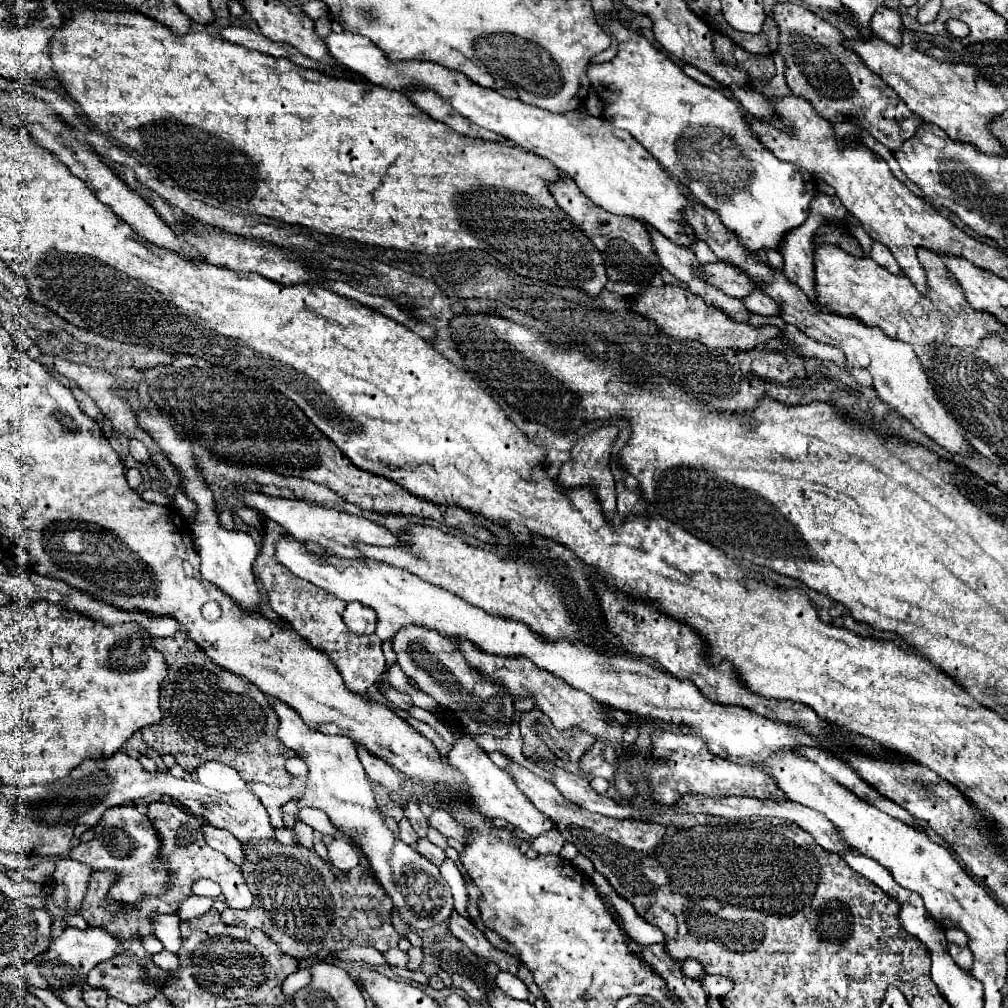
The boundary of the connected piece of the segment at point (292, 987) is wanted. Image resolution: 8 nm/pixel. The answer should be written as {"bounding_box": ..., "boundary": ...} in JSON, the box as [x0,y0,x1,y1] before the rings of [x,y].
{"bounding_box":[282,968,310,996],"boundary":[[[300,968],[294,974],[290,974],[284,984],[282,984],[282,992],[284,996],[294,996],[300,988],[304,988],[304,984],[308,984],[310,976],[308,976],[308,968]]]}

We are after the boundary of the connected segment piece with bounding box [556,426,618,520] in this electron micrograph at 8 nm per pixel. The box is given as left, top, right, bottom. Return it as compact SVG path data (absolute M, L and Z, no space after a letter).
M602 426L602 428L582 436L576 442L576 446L572 448L572 458L561 467L556 479L563 488L576 488L581 485L594 486L596 496L598 496L608 520L612 520L612 514L614 514L614 508L616 508L616 482L614 482L614 476L612 476L612 470L610 470L612 444L614 444L616 436L618 436L616 426Z

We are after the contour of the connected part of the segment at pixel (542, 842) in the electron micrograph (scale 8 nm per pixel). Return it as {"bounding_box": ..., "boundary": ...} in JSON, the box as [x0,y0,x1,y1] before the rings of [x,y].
{"bounding_box":[532,830,564,854],"boundary":[[[552,830],[552,832],[546,832],[542,834],[540,838],[532,838],[532,848],[538,852],[538,854],[560,854],[562,846],[564,846],[564,838],[560,836],[558,830]]]}

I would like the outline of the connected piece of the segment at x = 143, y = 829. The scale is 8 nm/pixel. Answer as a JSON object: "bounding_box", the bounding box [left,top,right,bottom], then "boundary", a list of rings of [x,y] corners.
{"bounding_box":[68,806,168,904],"boundary":[[[120,806],[108,808],[108,812],[104,812],[100,822],[94,826],[94,840],[80,842],[76,848],[70,850],[68,856],[88,864],[92,870],[112,868],[122,872],[124,876],[110,888],[110,898],[118,902],[136,904],[148,894],[160,896],[160,892],[164,892],[166,888],[168,874],[164,864],[158,864],[158,848],[160,840],[146,814],[132,806]]]}

